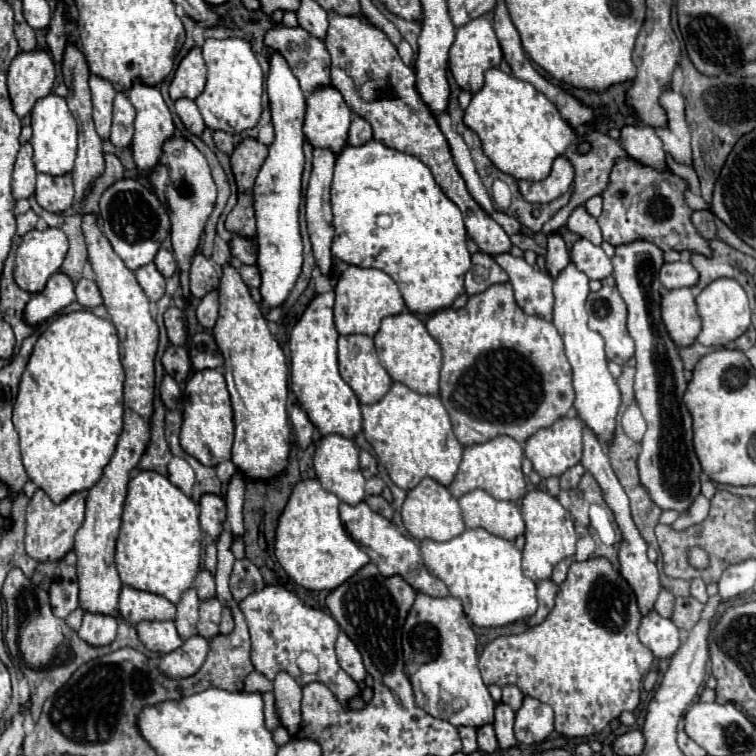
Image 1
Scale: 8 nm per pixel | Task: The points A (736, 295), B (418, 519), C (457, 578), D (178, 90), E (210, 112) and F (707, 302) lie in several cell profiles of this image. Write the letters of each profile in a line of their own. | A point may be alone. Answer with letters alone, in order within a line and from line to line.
A F
B
C
D
E

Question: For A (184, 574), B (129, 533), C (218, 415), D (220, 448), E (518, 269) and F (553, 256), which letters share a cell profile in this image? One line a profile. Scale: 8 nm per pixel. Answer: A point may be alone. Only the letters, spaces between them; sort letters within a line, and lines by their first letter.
A B
C D
E
F

